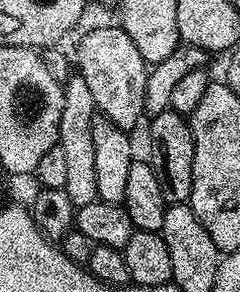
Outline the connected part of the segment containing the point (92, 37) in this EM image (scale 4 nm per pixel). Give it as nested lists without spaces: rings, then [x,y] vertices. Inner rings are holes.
[[[121,27],[115,29],[91,29],[79,41],[79,65],[77,61],[77,72],[85,79],[85,84],[89,87],[89,91],[93,94],[93,103],[96,110],[102,116],[108,117],[114,125],[120,125],[121,128],[131,131],[134,130],[134,125],[138,123],[142,117],[145,117],[145,110],[143,107],[143,100],[145,99],[145,83],[147,82],[147,75],[149,72],[148,62],[144,61],[141,51],[137,51],[137,47],[133,47],[133,39],[129,39],[129,35]]]

